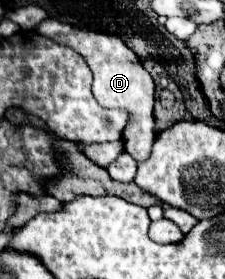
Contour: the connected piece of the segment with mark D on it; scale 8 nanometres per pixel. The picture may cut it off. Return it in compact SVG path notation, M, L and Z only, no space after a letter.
M47 19L37 29L39 35L45 35L57 43L69 45L77 53L83 55L87 65L93 71L93 95L103 107L123 107L131 113L131 121L123 131L125 151L135 161L145 161L151 155L151 145L155 141L153 131L153 103L155 103L155 83L151 75L143 69L141 59L121 41L121 37L113 33L101 33L93 29L81 29L75 25L67 25L63 21Z

